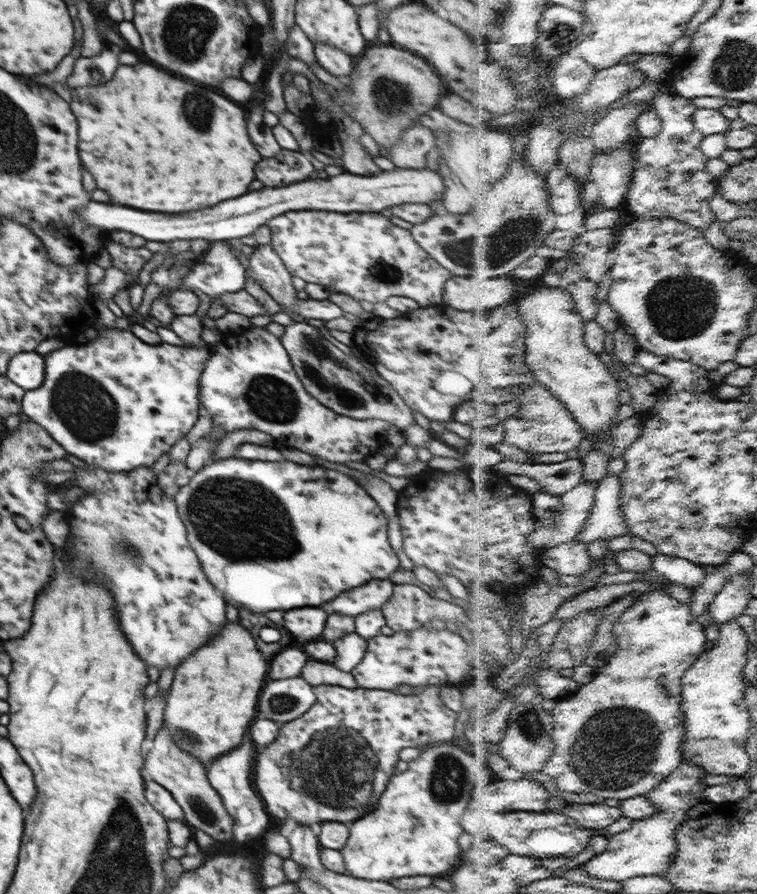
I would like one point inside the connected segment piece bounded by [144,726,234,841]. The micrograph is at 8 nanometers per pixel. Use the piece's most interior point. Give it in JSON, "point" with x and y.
{"point":[184,776]}

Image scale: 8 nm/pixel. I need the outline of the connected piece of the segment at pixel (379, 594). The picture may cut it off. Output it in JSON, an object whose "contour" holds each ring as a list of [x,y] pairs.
{"contour":[[[389,579],[371,580],[332,599],[332,608],[344,616],[357,617],[374,608],[382,608],[393,594],[394,583]]]}

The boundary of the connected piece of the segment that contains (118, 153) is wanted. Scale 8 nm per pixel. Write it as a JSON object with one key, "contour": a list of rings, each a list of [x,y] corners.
{"contour":[[[136,64],[136,66],[120,66],[114,74],[114,78],[102,86],[74,87],[71,91],[72,102],[69,103],[74,116],[78,118],[78,152],[82,164],[88,168],[88,172],[94,176],[96,186],[112,196],[114,202],[130,206],[130,208],[140,208],[146,212],[168,212],[168,214],[178,214],[178,212],[190,212],[190,210],[200,210],[200,208],[210,208],[222,200],[236,198],[248,193],[248,186],[254,180],[254,166],[256,162],[262,160],[260,152],[254,150],[254,144],[250,142],[248,130],[246,130],[246,118],[244,110],[240,104],[236,106],[234,102],[226,100],[224,96],[204,88],[196,86],[190,82],[184,82],[180,78],[174,78],[150,64]]]}

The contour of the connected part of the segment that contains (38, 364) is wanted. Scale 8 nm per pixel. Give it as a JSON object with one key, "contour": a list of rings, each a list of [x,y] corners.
{"contour":[[[36,351],[18,353],[10,359],[5,375],[26,392],[37,389],[44,380],[44,358]]]}

